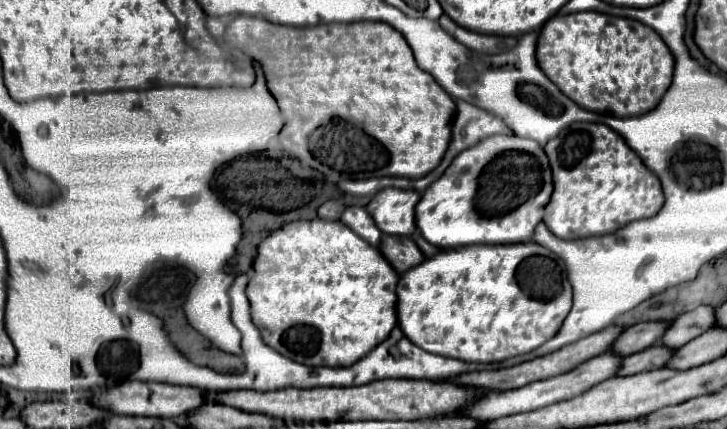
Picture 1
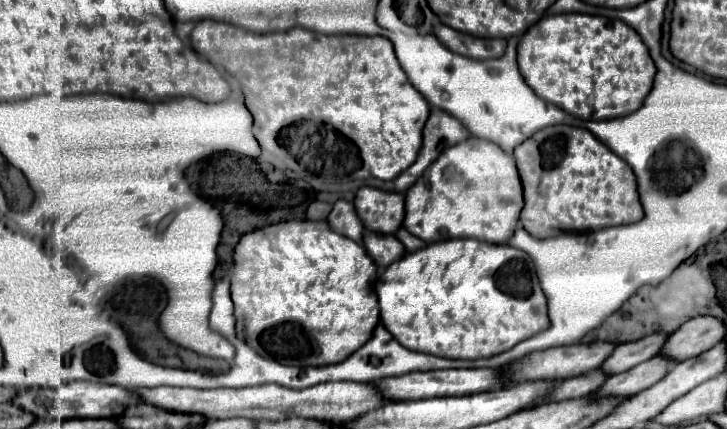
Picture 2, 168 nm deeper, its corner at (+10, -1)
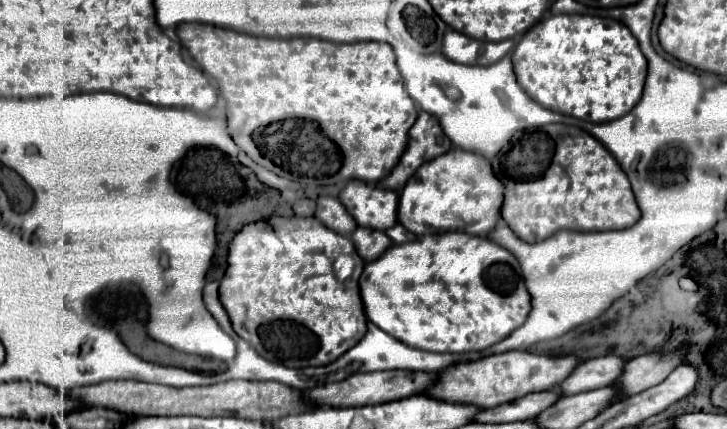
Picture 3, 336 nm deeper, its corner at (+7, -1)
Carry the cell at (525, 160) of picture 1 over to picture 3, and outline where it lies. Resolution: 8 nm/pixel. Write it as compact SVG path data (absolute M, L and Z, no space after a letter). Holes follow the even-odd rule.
M451 149L415 171L399 195L397 221L413 235L463 231L487 235L495 229L503 205L503 185L493 175L489 161L477 153Z

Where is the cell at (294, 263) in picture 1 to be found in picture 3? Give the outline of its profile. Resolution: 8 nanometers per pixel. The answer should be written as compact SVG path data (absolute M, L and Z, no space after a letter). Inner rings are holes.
M271 217L265 221L255 221L255 223L243 225L241 231L237 231L237 235L231 239L229 253L227 253L227 269L225 269L223 279L219 281L219 297L231 319L233 331L241 339L245 339L263 359L281 363L285 367L297 367L297 369L299 367L319 367L319 365L333 363L333 359L339 359L345 351L349 351L355 343L359 343L363 339L363 335L367 333L367 317L363 313L359 285L357 285L361 271L363 271L363 259L359 259L349 237L343 237L343 235L327 229L315 217Z

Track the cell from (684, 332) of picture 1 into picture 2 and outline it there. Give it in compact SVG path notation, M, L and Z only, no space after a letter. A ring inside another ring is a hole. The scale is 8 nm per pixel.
M650 333L638 341L630 341L630 343L620 343L614 353L604 361L602 369L608 371L610 375L622 373L632 369L634 365L652 359L654 355L658 355L666 343L668 335L666 333Z

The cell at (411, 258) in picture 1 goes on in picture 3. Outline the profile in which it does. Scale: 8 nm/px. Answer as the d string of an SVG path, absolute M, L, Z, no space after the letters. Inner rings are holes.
M357 227L351 233L351 241L357 255L365 261L375 261L391 245L391 239L383 231L371 231L369 227Z

